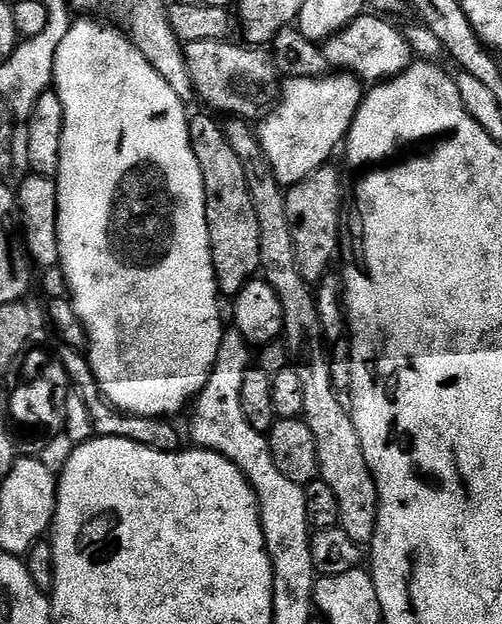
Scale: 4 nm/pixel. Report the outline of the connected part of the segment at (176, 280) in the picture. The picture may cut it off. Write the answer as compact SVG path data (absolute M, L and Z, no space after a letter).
M90 17L79 19L82 19L79 23L78 20L71 22L68 37L64 37L64 41L60 41L60 49L56 49L52 84L64 109L64 125L60 137L60 165L56 176L58 262L62 268L62 276L66 279L70 304L76 309L86 330L88 362L94 370L94 380L98 382L98 390L101 391L102 398L111 408L114 407L130 417L144 419L174 417L170 415L178 415L182 410L185 412L197 399L204 385L208 385L208 377L220 353L220 341L224 330L222 311L218 308L220 302L218 282L214 276L210 252L204 177L200 173L200 161L196 161L196 153L192 153L190 119L188 114L186 115L187 104L180 97L176 97L176 93L172 93L172 85L168 85L168 81L164 81L164 77L160 77L160 73L156 73L156 69L152 69L148 61L144 61L144 53L140 53L140 49L136 49L136 45L132 45L121 30L113 26L97 27Z

